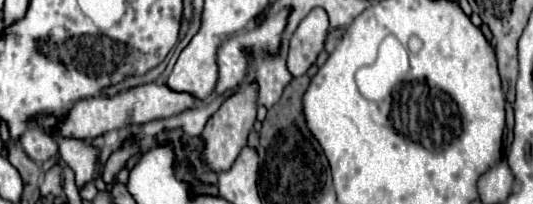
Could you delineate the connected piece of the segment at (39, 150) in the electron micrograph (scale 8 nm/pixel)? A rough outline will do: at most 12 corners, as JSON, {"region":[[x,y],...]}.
{"region":[[37,125],[19,143],[37,163],[57,155],[57,139]]}

